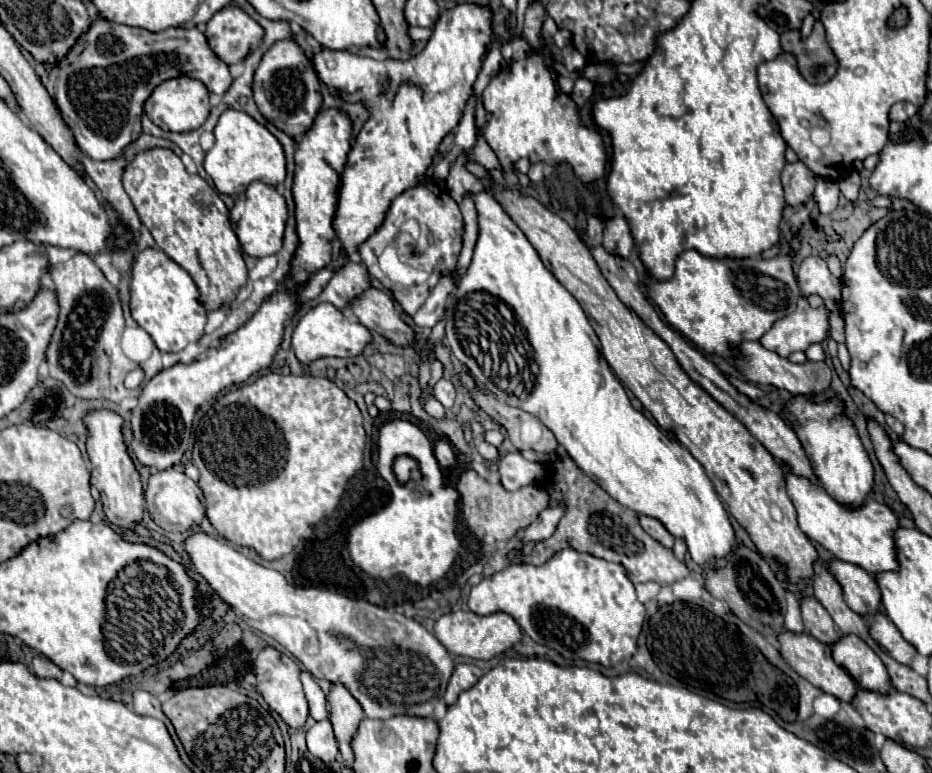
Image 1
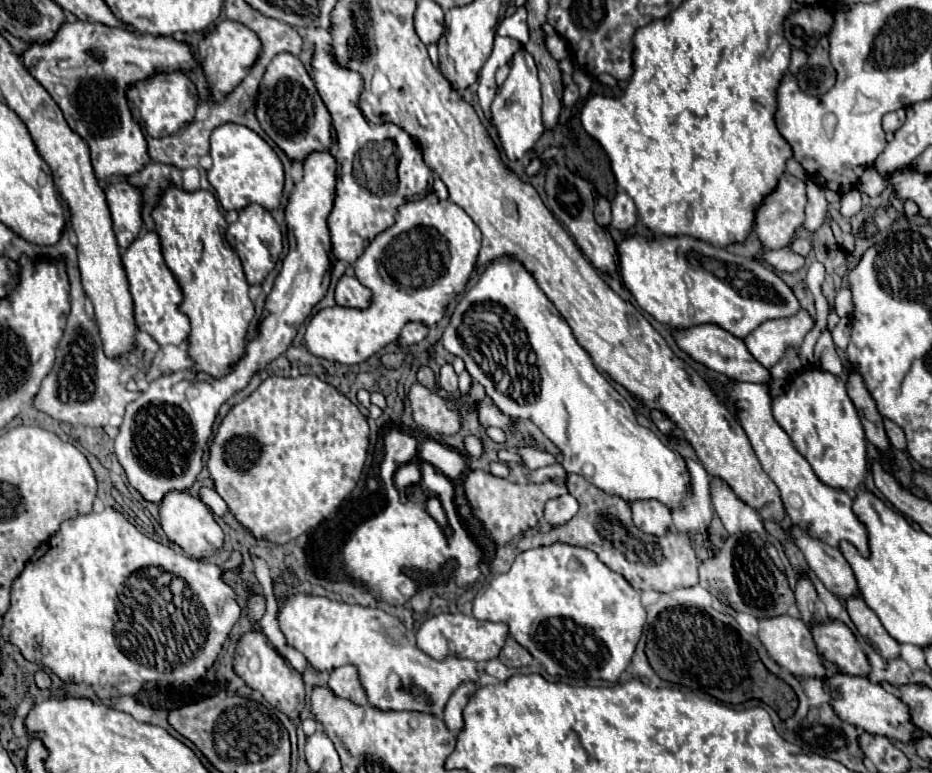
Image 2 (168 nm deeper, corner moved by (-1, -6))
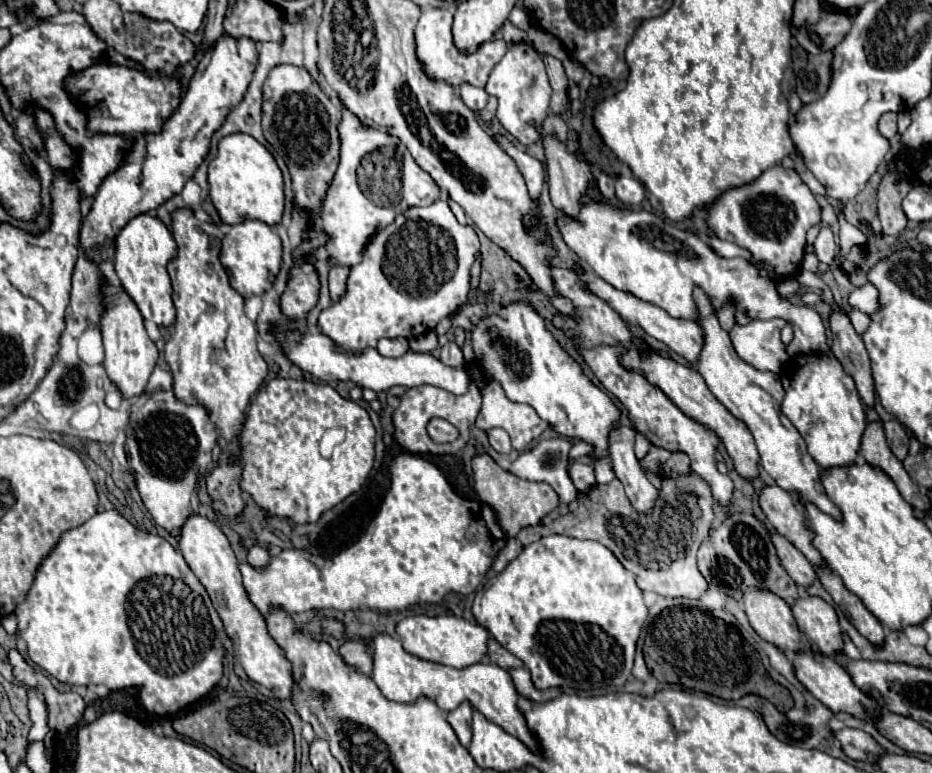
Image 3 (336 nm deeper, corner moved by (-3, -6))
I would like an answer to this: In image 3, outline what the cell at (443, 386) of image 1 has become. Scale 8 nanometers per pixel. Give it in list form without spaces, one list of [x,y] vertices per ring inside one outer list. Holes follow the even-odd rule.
[[[445,343],[441,347],[439,359],[447,367],[463,367],[463,355],[461,355],[461,349],[457,347],[457,343]]]

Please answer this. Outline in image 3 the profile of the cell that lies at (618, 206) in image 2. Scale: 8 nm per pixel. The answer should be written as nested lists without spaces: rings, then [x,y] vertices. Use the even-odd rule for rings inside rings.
[[[621,175],[615,181],[615,195],[625,207],[637,207],[645,199],[645,189],[635,177]]]

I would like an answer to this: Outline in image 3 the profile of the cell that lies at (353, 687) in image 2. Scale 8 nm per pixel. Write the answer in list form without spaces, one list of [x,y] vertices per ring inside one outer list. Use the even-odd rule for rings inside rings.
[[[345,641],[339,649],[341,659],[361,675],[371,675],[371,657],[367,655],[363,641]]]

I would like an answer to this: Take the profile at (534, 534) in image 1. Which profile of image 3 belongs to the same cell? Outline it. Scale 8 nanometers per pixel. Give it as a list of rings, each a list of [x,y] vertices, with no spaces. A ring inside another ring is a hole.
[[[563,437],[539,441],[531,451],[521,453],[507,471],[521,479],[549,483],[559,495],[559,501],[563,505],[569,505],[577,495],[577,489],[567,475],[569,447],[571,443]]]

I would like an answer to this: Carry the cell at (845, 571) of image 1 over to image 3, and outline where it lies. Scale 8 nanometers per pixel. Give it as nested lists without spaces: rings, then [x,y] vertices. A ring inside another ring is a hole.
[[[777,485],[763,487],[759,495],[759,505],[767,515],[769,523],[777,529],[777,533],[783,535],[789,543],[793,543],[813,567],[827,567],[825,559],[813,545],[815,533],[809,529],[803,511],[799,511],[799,505],[787,491]]]

